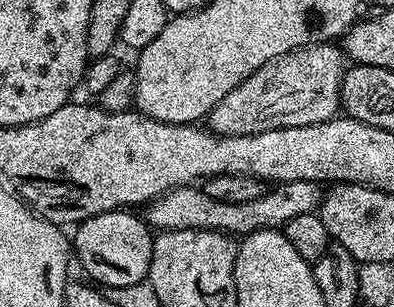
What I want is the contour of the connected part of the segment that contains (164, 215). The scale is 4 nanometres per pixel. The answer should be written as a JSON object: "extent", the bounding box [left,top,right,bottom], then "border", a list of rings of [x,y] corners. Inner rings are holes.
{"extent":[143,179,326,239],"border":[[[295,179],[282,181],[266,188],[259,197],[252,197],[246,201],[220,201],[211,199],[204,188],[196,184],[181,185],[164,193],[155,201],[148,202],[143,213],[144,220],[157,231],[215,231],[232,235],[240,239],[255,231],[264,229],[281,229],[291,219],[299,215],[317,213],[325,200],[326,190],[320,181]]]}

